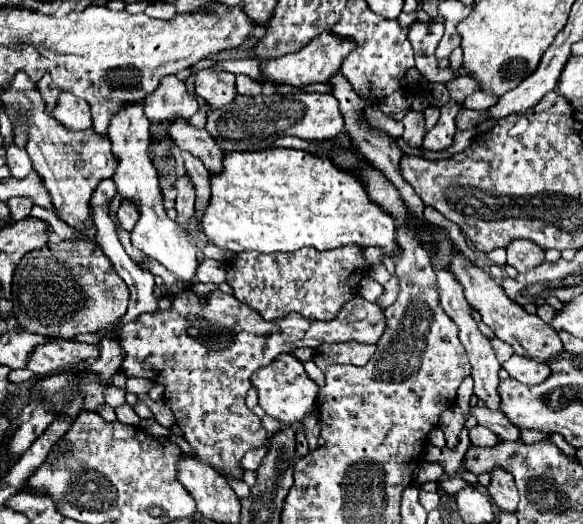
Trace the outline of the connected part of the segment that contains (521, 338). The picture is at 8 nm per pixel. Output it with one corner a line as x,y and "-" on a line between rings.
455,254
451,258
449,268
455,274
455,278
461,282
461,286
465,288
467,302
481,314
481,320
495,332
495,336
499,340
513,346
515,354
537,360
537,362
547,362
549,358
553,358
555,354
559,354
563,350
563,344
561,344
557,332
549,324
545,324
537,314
529,314
529,312
525,312
525,308
521,308
519,304
509,300
507,294
503,292
503,288
479,266
475,266
469,260
465,260
463,256

